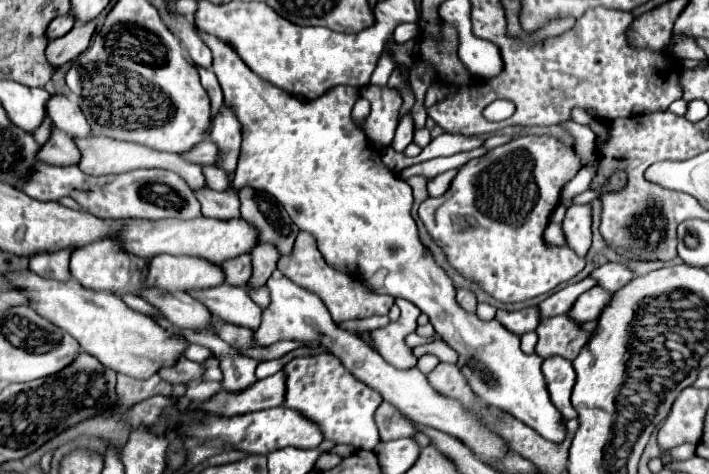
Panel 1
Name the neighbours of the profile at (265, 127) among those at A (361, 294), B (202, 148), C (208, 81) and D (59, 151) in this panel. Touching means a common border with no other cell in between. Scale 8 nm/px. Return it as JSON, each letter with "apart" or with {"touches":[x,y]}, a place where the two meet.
{"A":{"touches":[343,271]},"B":"apart","C":{"touches":[219,85]},"D":"apart"}

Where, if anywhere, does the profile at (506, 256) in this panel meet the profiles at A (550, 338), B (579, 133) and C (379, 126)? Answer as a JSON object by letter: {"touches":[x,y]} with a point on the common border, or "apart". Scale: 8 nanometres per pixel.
{"A":"apart","B":{"touches":[575,154]},"C":"apart"}

